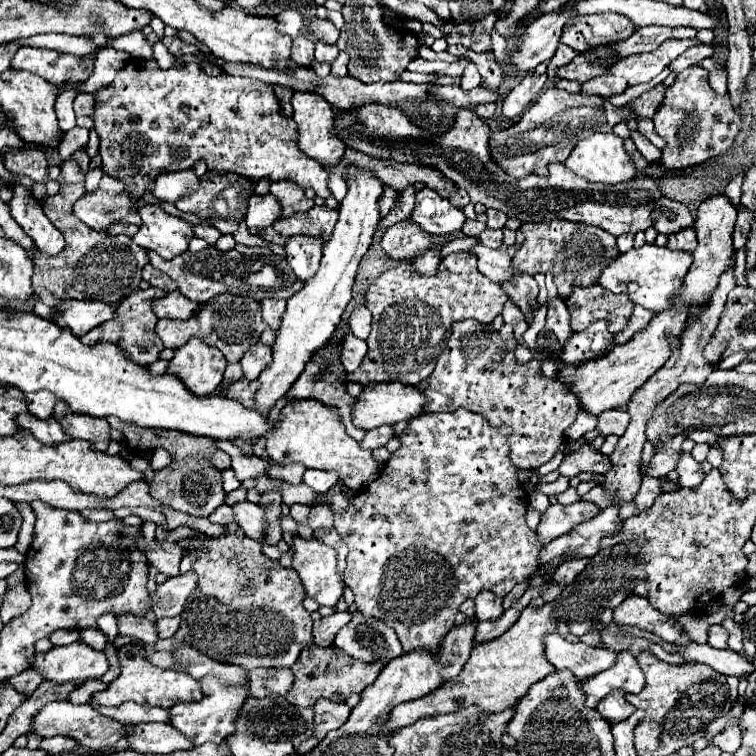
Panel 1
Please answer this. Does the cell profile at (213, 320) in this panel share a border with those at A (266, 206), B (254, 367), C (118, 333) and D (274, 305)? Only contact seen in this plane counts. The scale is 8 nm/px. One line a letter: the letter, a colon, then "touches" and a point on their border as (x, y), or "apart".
A: apart
B: touches (247, 349)
C: touches (157, 334)
D: touches (261, 315)

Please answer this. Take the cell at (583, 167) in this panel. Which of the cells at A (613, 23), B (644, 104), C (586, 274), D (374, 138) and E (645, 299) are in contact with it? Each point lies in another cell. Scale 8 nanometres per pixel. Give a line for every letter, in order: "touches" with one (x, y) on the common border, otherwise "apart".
A: apart
B: apart
C: apart
D: touches (595, 182)
E: apart

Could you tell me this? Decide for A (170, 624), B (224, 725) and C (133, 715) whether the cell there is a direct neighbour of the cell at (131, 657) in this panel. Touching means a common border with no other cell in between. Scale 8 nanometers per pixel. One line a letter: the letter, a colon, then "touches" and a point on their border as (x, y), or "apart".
A: apart
B: touches (191, 701)
C: touches (133, 702)

